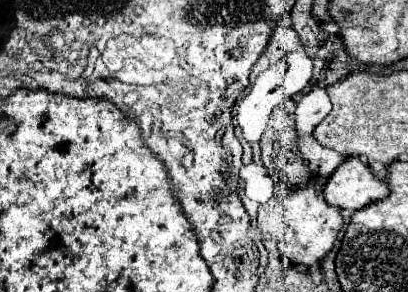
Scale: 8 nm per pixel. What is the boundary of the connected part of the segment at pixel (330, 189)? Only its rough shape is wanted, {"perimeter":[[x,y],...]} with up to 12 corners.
{"perimeter":[[349,157],[327,179],[329,205],[355,211],[389,195],[367,163]]}

